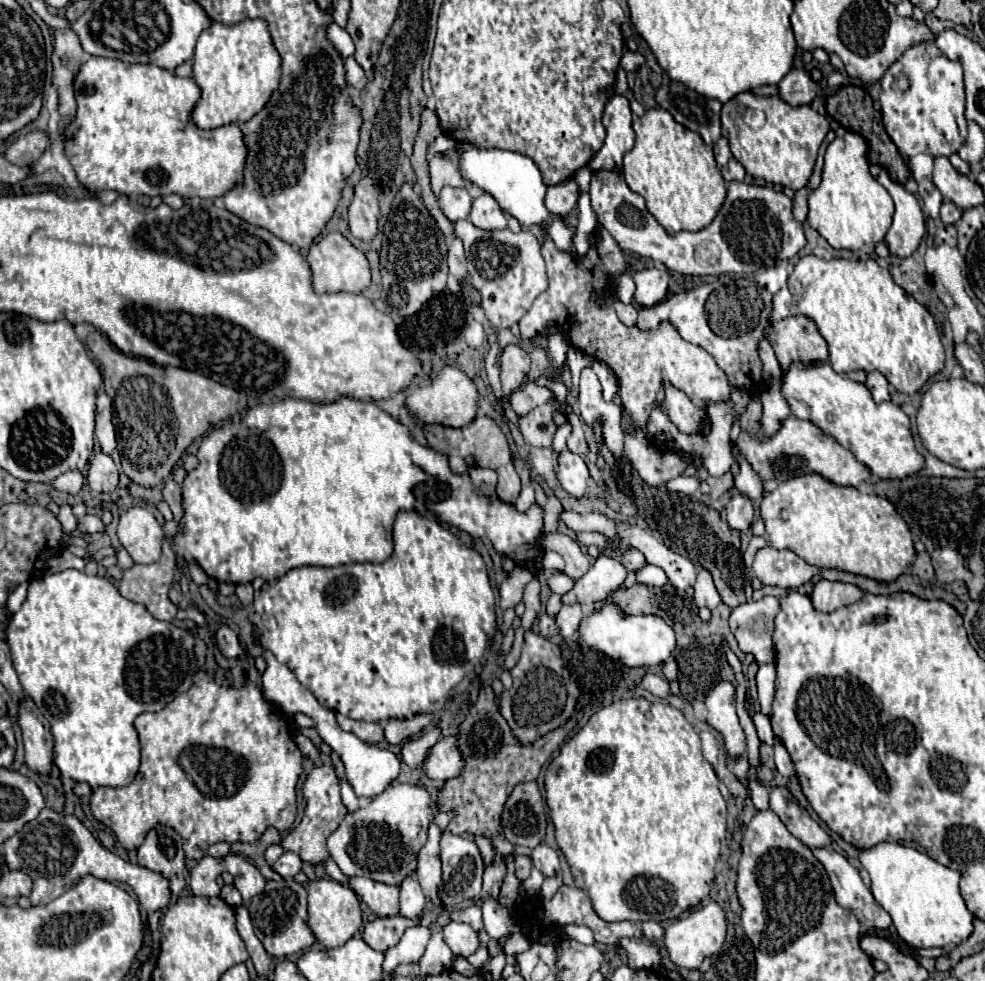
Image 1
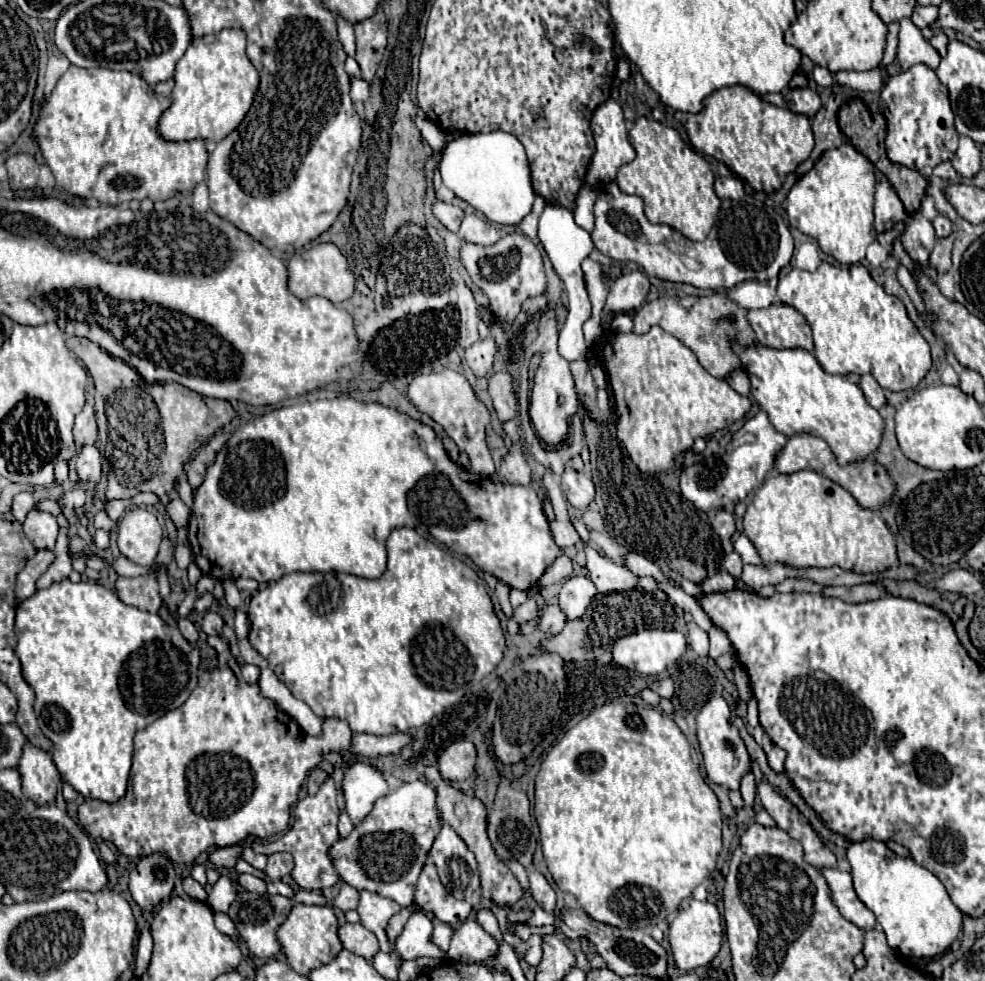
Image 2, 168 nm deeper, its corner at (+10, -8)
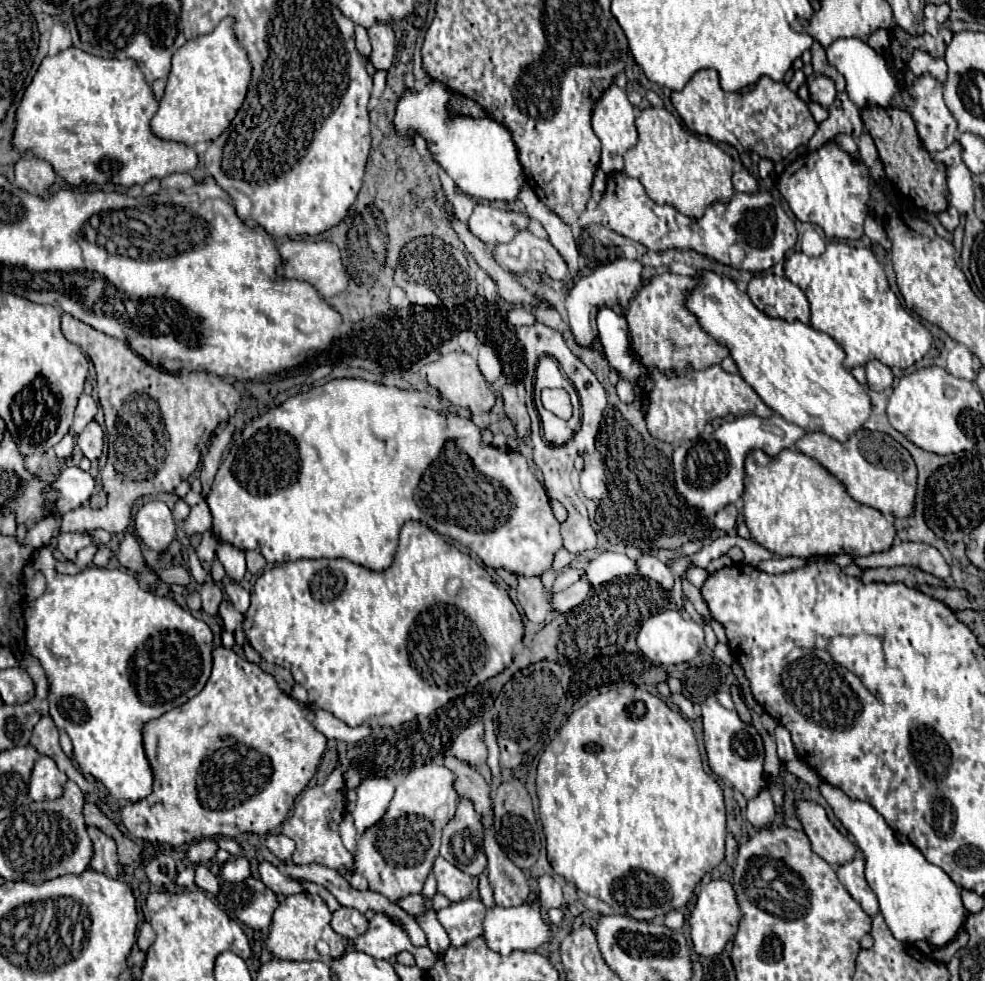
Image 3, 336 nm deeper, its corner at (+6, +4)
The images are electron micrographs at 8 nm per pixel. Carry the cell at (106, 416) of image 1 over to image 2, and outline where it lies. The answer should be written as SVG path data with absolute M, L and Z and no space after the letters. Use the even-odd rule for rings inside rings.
M85 404L83 410L77 414L73 434L75 434L75 442L79 446L95 444L95 440L97 440L97 422L95 422L93 404Z

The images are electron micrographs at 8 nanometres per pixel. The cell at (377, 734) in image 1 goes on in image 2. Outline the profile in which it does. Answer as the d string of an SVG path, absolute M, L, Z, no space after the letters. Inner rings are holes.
M213 668L213 670L203 672L199 676L197 688L191 692L189 700L181 708L167 712L163 718L155 720L145 730L139 730L135 734L135 754L133 754L131 786L129 786L127 796L123 800L115 802L115 804L107 804L107 802L101 802L101 800L85 800L79 806L79 824L83 826L83 830L89 836L113 842L117 846L117 850L121 854L129 856L129 858L141 858L141 856L149 856L153 852L165 852L165 856L169 856L169 860L173 860L177 864L193 864L199 858L199 854L209 850L209 848L215 848L215 846L235 846L235 844L243 842L247 836L255 836L257 840L263 840L263 838L271 838L271 836L283 832L287 828L287 824L289 824L291 804L297 802L301 784L305 782L309 770L315 768L319 762L323 762L325 754L329 754L331 750L345 752L349 748L349 744L351 744L351 728L347 728L345 720L325 718L323 720L321 736L299 734L297 722L291 716L287 716L285 712L277 710L277 704L273 700L261 696L259 694L259 686L249 686L245 682L239 682L231 668Z

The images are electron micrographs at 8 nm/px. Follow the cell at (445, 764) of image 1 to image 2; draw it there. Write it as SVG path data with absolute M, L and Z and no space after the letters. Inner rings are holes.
M461 740L451 744L437 762L437 768L441 776L449 782L455 780L467 780L475 772L475 760L477 760L477 750L473 742Z

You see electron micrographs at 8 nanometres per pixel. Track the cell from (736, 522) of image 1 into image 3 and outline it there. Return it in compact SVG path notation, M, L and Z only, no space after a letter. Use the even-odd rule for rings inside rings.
M729 504L729 506L725 506L723 510L719 510L719 512L715 514L715 526L717 526L719 530L729 532L729 530L735 528L735 518L737 518L737 510L735 510L733 504Z

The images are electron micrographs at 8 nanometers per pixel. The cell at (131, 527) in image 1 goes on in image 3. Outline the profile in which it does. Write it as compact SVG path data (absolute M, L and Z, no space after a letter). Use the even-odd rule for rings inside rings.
M149 500L135 514L135 534L151 550L161 552L175 538L175 522L165 502Z

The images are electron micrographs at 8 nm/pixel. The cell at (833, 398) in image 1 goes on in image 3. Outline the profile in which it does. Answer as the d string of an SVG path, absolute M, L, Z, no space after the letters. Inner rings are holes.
M705 272L701 276L701 284L697 290L689 294L687 308L699 318L703 330L707 330L717 342L725 344L731 350L733 360L739 366L739 374L753 386L753 390L761 396L761 400L777 414L781 414L787 422L801 426L805 432L823 430L839 442L847 442L871 414L871 398L867 388L861 386L855 376L843 366L845 352L837 346L831 336L817 332L815 328L801 322L785 322L777 318L769 318L759 312L747 294L739 292L735 282L715 272Z

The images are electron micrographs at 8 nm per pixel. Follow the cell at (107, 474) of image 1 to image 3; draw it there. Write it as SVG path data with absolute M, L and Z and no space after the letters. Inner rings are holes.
M89 422L87 428L77 436L77 444L81 448L81 452L91 460L99 460L101 458L101 450L103 450L103 430L97 422Z

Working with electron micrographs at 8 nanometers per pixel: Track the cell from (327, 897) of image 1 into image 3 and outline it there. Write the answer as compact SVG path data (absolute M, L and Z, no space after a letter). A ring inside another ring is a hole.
M295 894L295 896L287 896L279 908L273 914L273 922L269 928L269 938L267 938L267 946L273 952L275 958L283 958L283 960L321 960L321 962L329 962L331 958L341 956L347 948L349 948L351 940L345 936L339 936L333 928L331 928L331 910L325 904L325 900L317 894ZM317 942L327 942L329 944L329 956L321 956L317 952Z

